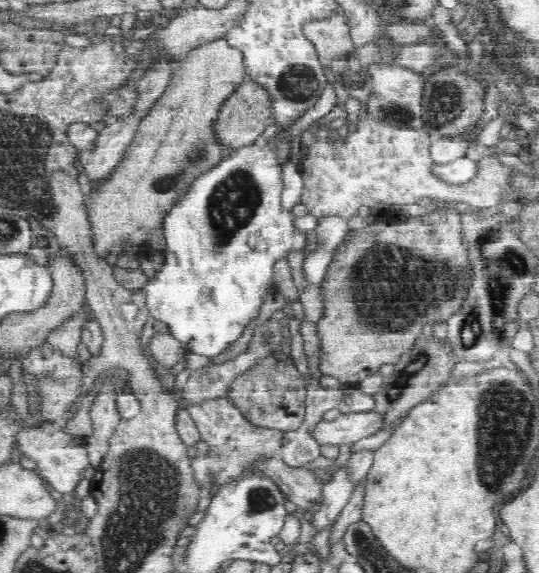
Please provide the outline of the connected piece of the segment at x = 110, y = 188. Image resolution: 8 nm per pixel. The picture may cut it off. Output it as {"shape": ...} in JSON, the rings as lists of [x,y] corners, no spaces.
{"shape":[[[225,38],[202,44],[193,51],[186,52],[177,62],[165,92],[138,124],[135,137],[123,153],[119,166],[109,174],[103,184],[93,184],[90,187],[86,202],[87,217],[90,218],[95,251],[101,257],[119,254],[121,251],[134,251],[140,256],[155,253],[155,250],[166,250],[162,221],[175,204],[186,196],[189,188],[219,164],[228,153],[226,146],[220,142],[215,122],[222,104],[234,94],[245,78],[247,74],[243,53],[229,45]]]}

